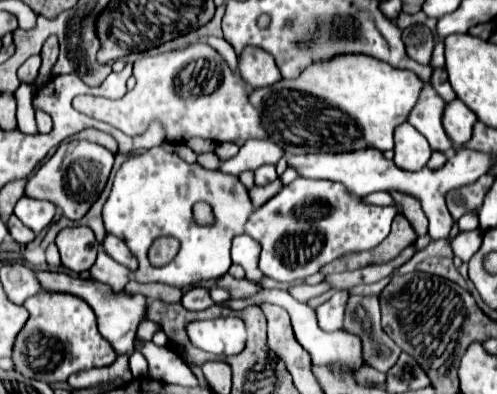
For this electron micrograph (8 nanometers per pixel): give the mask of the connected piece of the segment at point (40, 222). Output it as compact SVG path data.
M24 195L24 225L30 227L34 233L40 233L44 227L50 225L56 207L50 201L34 201L32 197Z

